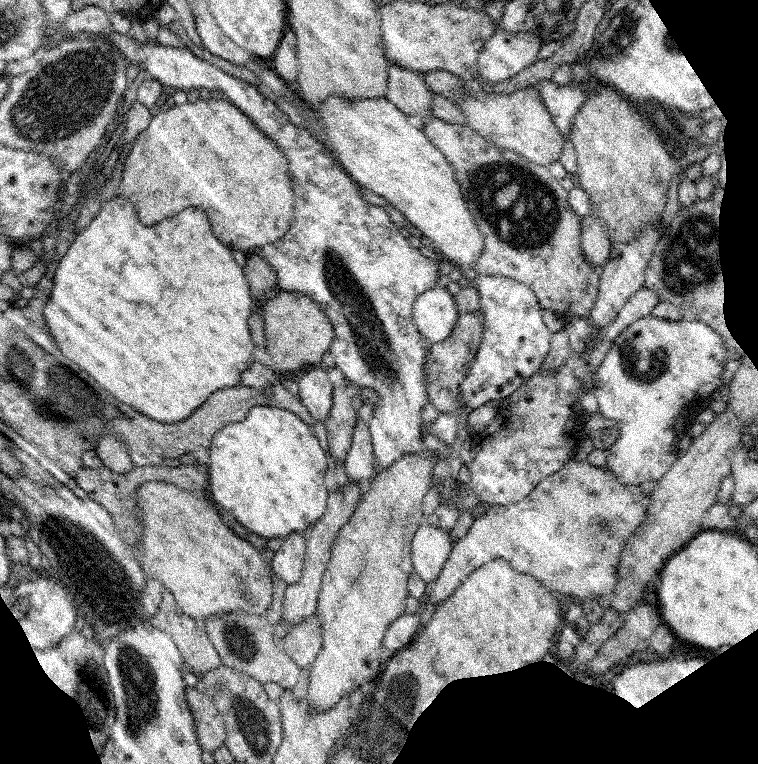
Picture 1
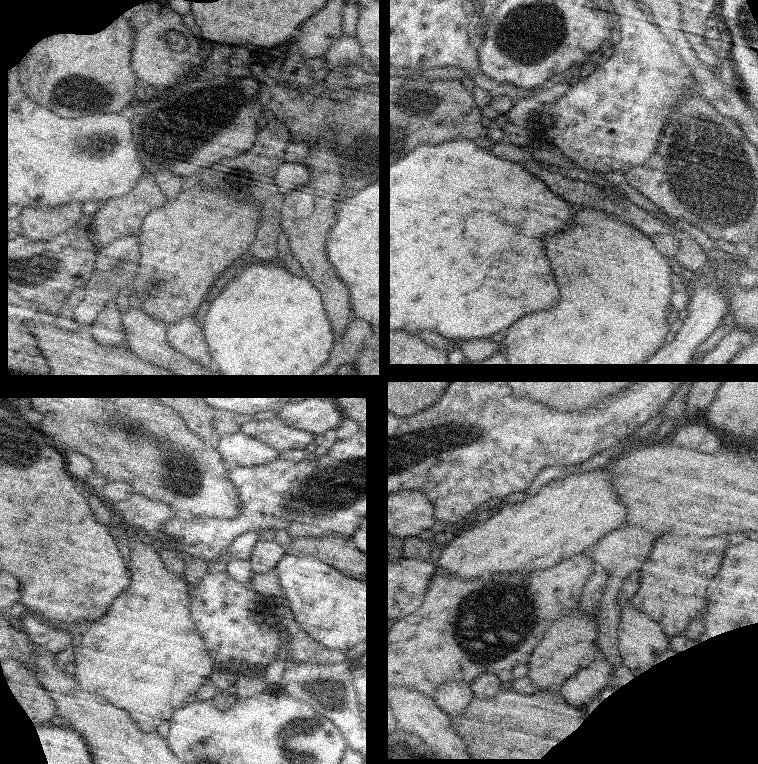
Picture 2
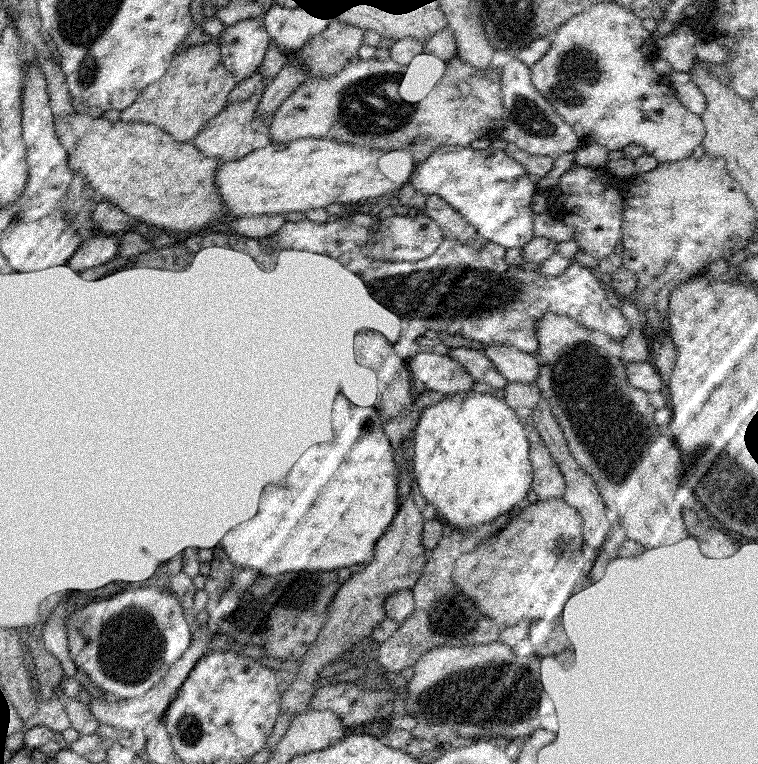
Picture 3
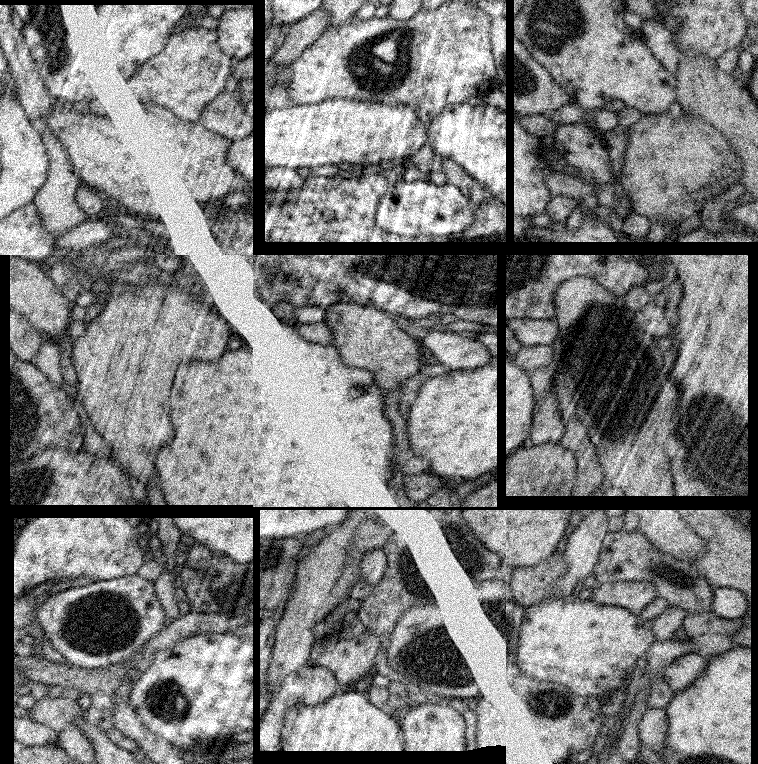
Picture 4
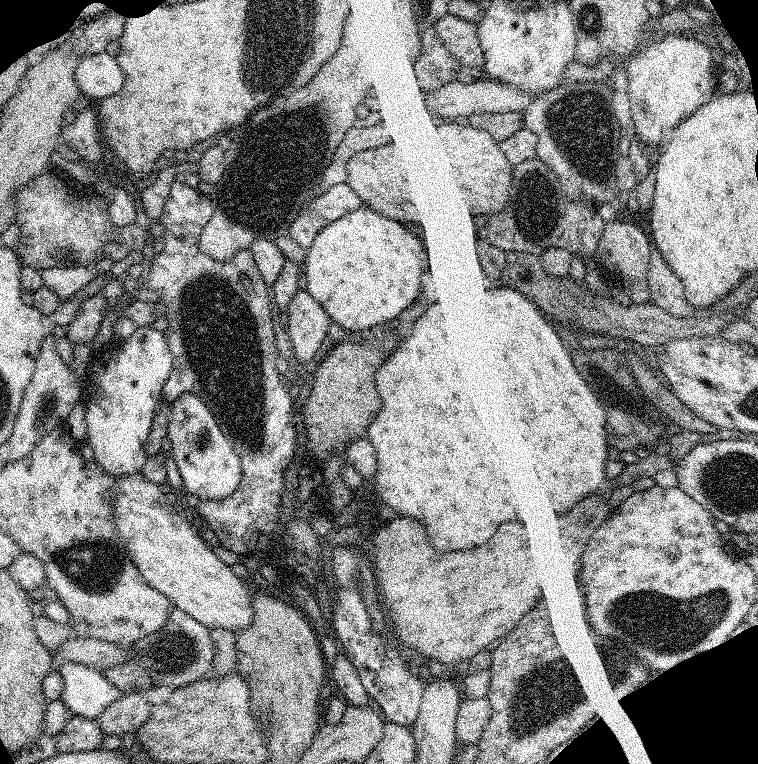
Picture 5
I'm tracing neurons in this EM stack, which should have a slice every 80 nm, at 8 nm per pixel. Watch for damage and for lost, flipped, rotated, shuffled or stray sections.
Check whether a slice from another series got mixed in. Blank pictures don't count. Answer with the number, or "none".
none

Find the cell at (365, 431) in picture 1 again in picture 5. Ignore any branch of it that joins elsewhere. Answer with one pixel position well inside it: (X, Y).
(269, 261)

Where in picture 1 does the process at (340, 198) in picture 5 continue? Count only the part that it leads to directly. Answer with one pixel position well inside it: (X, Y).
(287, 563)

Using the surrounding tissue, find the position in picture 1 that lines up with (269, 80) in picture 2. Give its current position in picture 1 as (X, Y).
(34, 497)

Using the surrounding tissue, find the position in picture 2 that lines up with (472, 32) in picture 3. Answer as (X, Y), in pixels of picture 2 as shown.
(433, 733)

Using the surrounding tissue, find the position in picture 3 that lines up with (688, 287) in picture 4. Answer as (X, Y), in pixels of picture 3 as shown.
(687, 347)

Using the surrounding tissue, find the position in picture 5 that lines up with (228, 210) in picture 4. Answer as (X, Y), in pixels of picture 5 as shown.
(301, 604)

